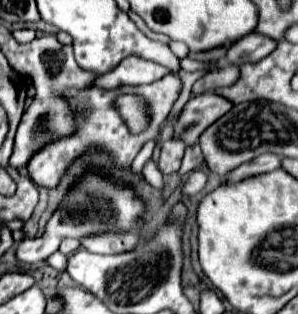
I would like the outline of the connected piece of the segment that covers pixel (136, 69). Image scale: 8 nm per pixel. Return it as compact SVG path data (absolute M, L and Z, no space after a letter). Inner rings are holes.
M132 54L132 56L126 56L114 68L114 72L102 74L94 84L100 88L116 88L122 84L148 84L148 82L154 82L154 80L166 76L166 74L168 74L166 68L162 68L160 64Z

